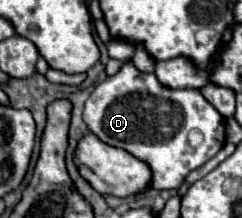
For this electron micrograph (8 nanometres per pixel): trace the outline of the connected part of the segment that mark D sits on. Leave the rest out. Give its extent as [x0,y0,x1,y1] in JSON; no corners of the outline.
[83,61,225,189]

